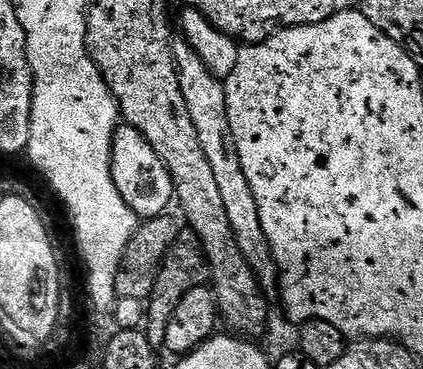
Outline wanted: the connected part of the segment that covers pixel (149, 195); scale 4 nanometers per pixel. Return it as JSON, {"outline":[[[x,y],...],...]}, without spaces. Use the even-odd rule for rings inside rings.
{"outline":[[[119,123],[114,131],[114,145],[110,148],[110,169],[120,196],[139,218],[163,215],[169,209],[166,207],[175,199],[174,180],[170,177],[165,162],[150,145],[148,138],[128,123]]]}

